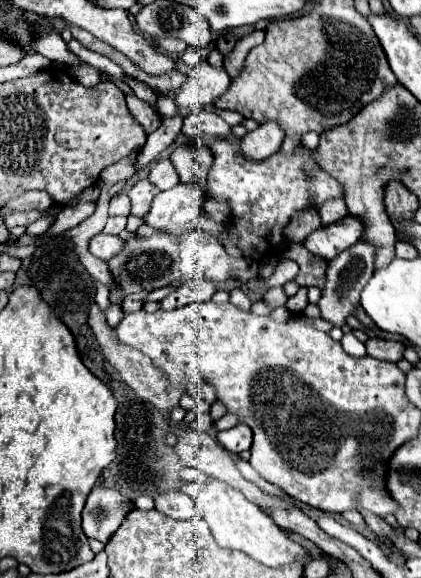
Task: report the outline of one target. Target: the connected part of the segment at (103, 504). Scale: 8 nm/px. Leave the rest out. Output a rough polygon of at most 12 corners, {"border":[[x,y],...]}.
{"border":[[94,486],[82,514],[86,536],[106,544],[132,510],[120,490]]}

